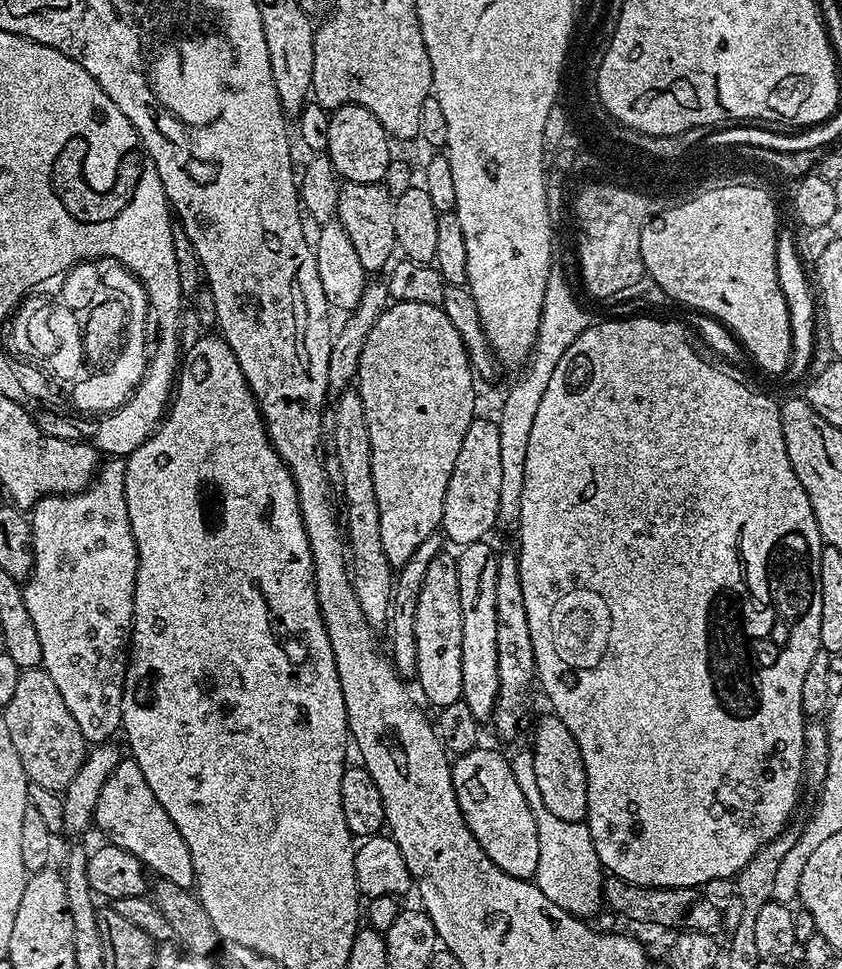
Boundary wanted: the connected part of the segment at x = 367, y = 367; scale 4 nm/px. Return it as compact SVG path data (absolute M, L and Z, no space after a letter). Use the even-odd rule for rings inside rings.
M392 302L384 309L383 314L374 322L374 330L366 338L362 346L362 358L356 371L358 391L362 398L362 406L366 406L366 422L370 426L370 450L372 451L372 473L374 474L374 494L378 498L378 522L382 522L382 547L386 549L386 558L393 566L410 562L410 554L426 542L426 538L434 535L440 528L442 506L446 502L446 486L450 482L450 474L454 471L454 461L458 459L458 449L462 447L462 438L470 422L477 415L476 384L472 364L468 360L468 351L454 330L450 318L446 318L444 309L440 306L430 306L426 302Z

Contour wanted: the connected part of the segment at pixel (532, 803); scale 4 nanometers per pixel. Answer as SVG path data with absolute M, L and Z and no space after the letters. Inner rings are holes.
M535 791L529 795L528 805L538 826L538 870L534 883L540 887L542 894L546 894L546 898L550 898L550 902L554 902L554 906L562 906L562 910L571 916L592 918L588 916L602 908L606 869L600 863L598 850L594 850L587 823L562 822L562 818L546 810L542 794Z

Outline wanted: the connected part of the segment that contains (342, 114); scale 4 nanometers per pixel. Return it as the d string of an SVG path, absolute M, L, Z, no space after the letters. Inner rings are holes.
M344 104L330 115L330 142L326 153L337 177L344 182L366 182L379 184L384 179L386 168L394 157L388 132L366 110L366 106Z

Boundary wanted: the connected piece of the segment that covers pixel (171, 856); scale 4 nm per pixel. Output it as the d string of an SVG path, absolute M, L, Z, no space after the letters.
M121 759L114 774L106 778L106 786L102 786L102 794L98 794L94 824L100 827L107 843L134 854L134 858L142 861L149 873L161 880L174 882L174 886L191 889L195 885L194 862L190 862L186 838L178 834L178 826L170 822L170 814L162 810L162 802L154 798L154 790L150 790L136 760Z

